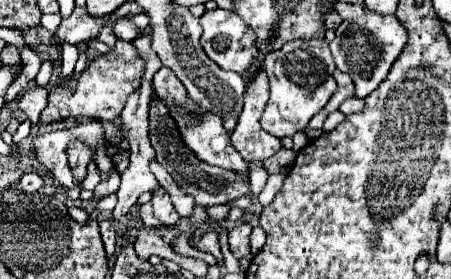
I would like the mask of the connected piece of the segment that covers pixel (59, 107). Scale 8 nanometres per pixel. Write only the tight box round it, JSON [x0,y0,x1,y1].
[40,39,144,125]

